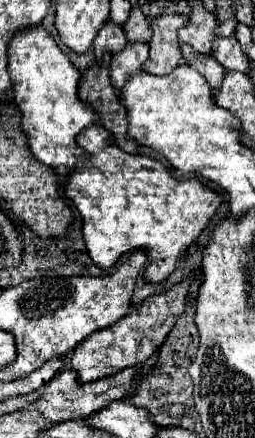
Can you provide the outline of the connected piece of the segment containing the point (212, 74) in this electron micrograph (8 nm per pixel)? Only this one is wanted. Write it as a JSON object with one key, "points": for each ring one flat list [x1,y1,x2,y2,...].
{"points":[[180,43,180,51,182,51,184,61,188,61,188,65,194,67,208,81,208,85,212,89,216,89,216,87,222,85,224,67,212,55,202,55,202,53,194,53,194,51,186,53,186,45,184,43]]}

